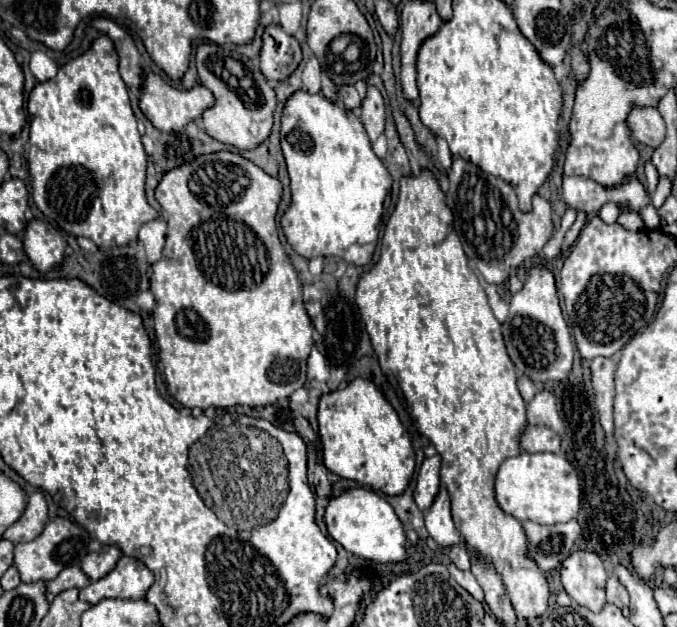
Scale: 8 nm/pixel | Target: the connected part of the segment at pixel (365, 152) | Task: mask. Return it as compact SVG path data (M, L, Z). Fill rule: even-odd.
M300 90L284 108L280 132L292 188L292 202L282 216L288 244L306 260L338 256L352 266L370 264L392 178L372 152L360 118L324 96Z

